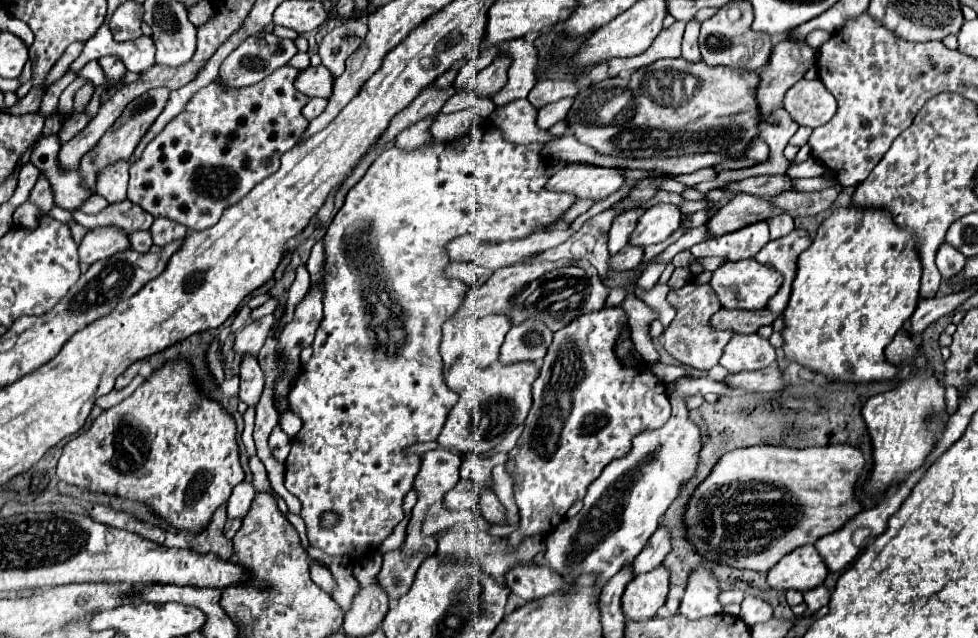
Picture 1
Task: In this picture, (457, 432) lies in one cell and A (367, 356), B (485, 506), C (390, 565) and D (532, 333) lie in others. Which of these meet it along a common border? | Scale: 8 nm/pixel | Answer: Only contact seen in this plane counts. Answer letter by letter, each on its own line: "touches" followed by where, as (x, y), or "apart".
A: touches (451, 407)
B: apart
C: touches (450, 450)
D: touches (514, 363)

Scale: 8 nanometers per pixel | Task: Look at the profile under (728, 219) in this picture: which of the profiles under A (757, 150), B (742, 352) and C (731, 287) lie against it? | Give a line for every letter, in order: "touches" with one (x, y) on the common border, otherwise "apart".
A: apart
B: apart
C: apart

